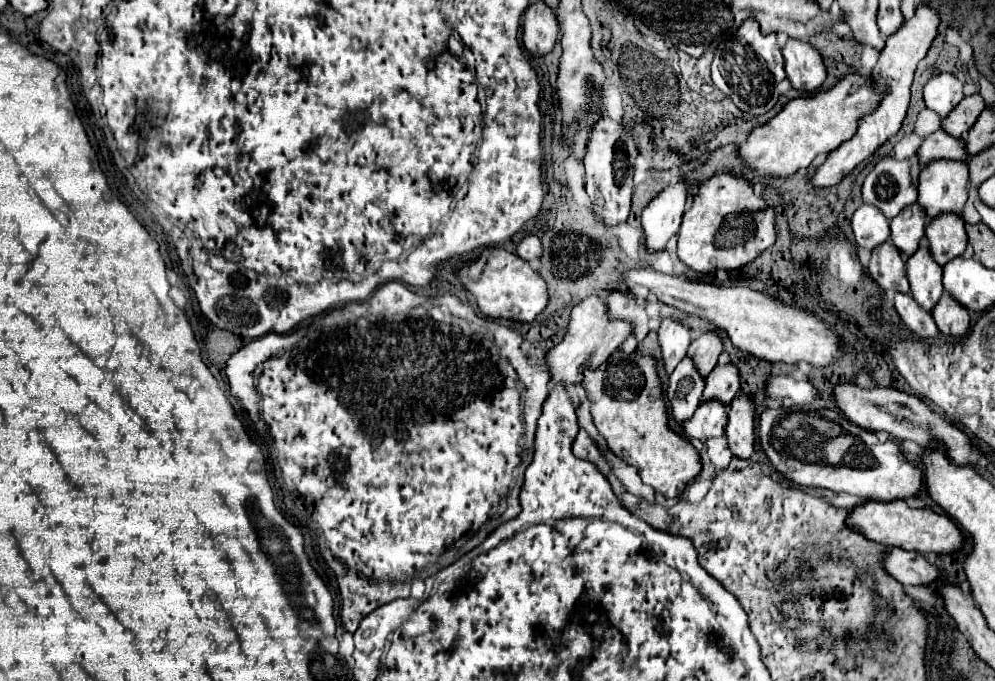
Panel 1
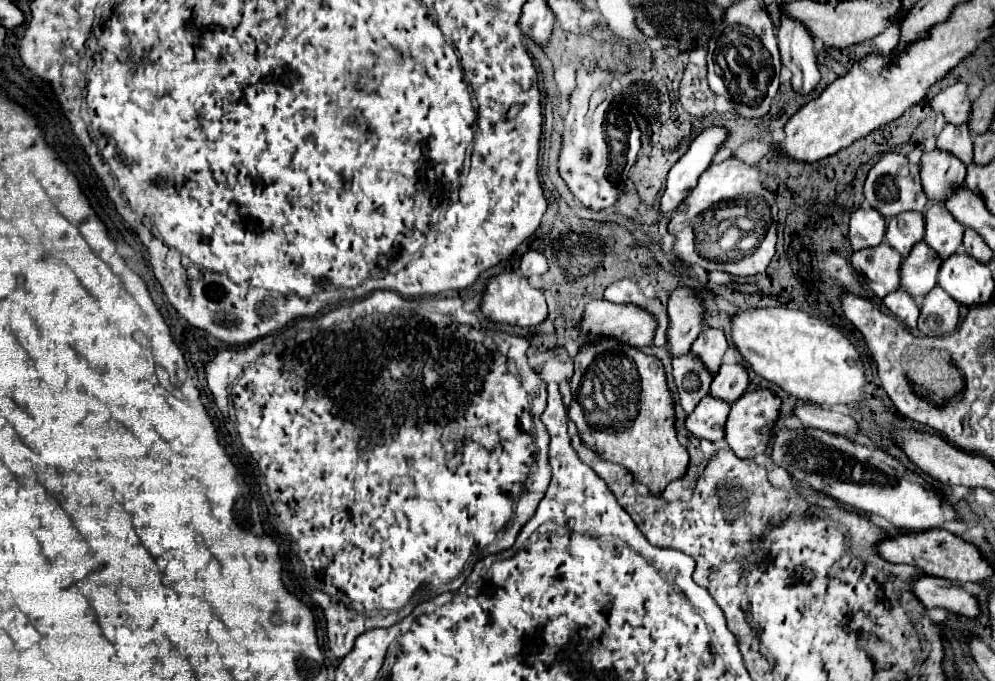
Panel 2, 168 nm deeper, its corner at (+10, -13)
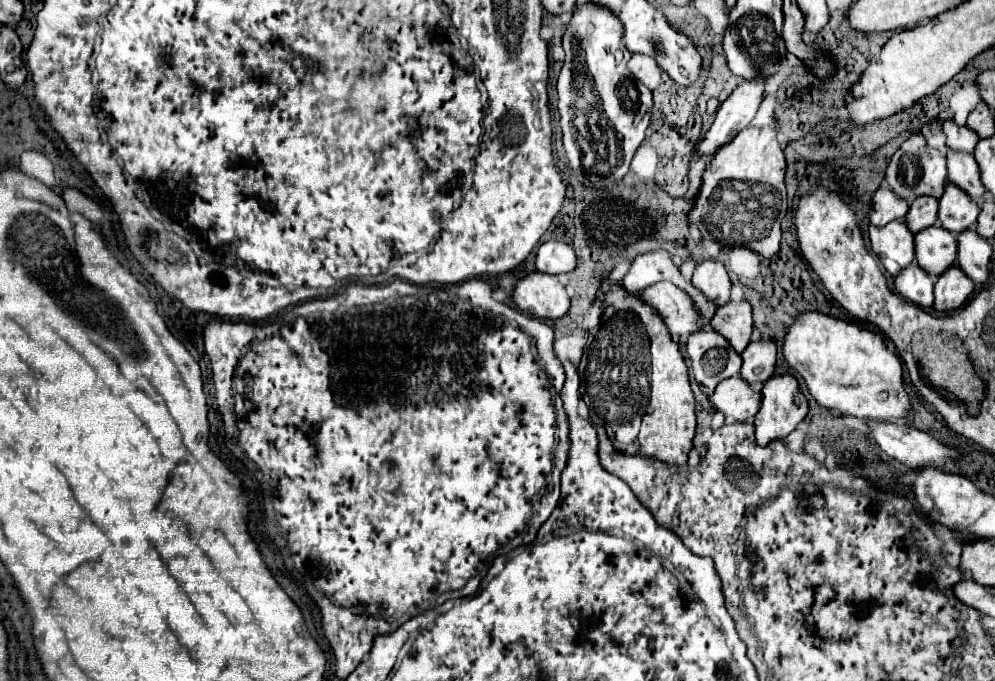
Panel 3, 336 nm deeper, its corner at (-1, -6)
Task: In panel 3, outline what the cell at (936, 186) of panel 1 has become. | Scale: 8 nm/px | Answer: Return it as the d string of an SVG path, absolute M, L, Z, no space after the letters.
M945 121L943 123L943 133L947 137L945 145L949 149L963 151L963 153L973 153L975 151L975 143L979 141L979 137L971 129L957 127L953 121Z

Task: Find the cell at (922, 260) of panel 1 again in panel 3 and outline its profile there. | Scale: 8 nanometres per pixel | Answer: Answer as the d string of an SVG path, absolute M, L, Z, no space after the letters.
M941 225L927 227L915 235L915 257L921 269L939 277L945 273L957 257L957 237Z

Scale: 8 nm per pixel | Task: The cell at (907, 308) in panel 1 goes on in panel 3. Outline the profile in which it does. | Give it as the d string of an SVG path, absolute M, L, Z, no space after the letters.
M915 261L905 267L895 279L895 291L903 295L907 301L929 309L933 305L933 285L937 277L927 275Z

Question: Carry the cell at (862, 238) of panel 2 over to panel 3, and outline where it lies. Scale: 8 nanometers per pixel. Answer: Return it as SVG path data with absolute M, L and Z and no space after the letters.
M881 185L877 189L877 193L873 195L871 201L871 211L869 211L869 221L875 227L883 227L895 219L901 219L907 215L909 203L895 197L895 193L891 189L887 189L887 185Z

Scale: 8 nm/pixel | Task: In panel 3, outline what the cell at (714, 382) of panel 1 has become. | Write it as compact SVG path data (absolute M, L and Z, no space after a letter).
M757 341L757 343L749 343L747 349L741 353L743 365L739 375L743 377L743 381L747 383L765 383L775 369L775 361L777 361L777 347L771 341Z

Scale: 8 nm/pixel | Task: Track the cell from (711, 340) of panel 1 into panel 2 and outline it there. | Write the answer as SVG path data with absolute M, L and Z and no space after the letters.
M706 326L692 344L692 352L696 356L700 356L704 360L704 364L708 366L708 370L714 374L718 372L718 368L722 364L722 356L726 352L726 348L728 348L728 340L726 340L724 332L710 328L710 326Z

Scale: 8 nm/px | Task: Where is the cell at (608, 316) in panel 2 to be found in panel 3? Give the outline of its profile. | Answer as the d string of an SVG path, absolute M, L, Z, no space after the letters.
M667 281L655 283L643 289L637 295L637 299L651 305L663 317L663 323L667 325L673 339L677 339L683 333L689 335L697 331L695 307L691 299L685 295L685 291L681 291L673 283L667 283Z

